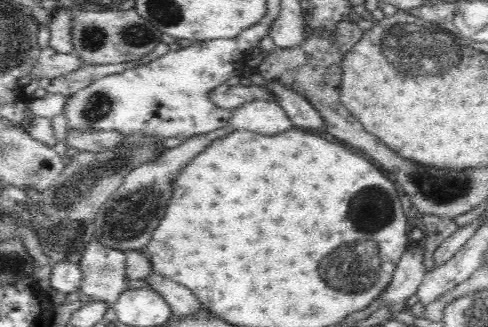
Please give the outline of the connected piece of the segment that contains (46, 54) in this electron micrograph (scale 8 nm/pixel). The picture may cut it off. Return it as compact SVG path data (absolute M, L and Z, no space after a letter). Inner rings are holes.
M50 45L41 49L38 64L31 72L33 79L54 79L72 74L82 68L82 60L78 54L64 54L56 51Z

